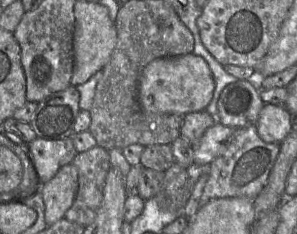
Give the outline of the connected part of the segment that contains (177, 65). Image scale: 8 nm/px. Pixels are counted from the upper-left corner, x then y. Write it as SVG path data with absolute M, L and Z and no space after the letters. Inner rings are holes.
M193 53L157 58L142 70L138 99L142 109L148 113L170 113L184 116L190 112L206 110L212 100L215 81L204 58Z

